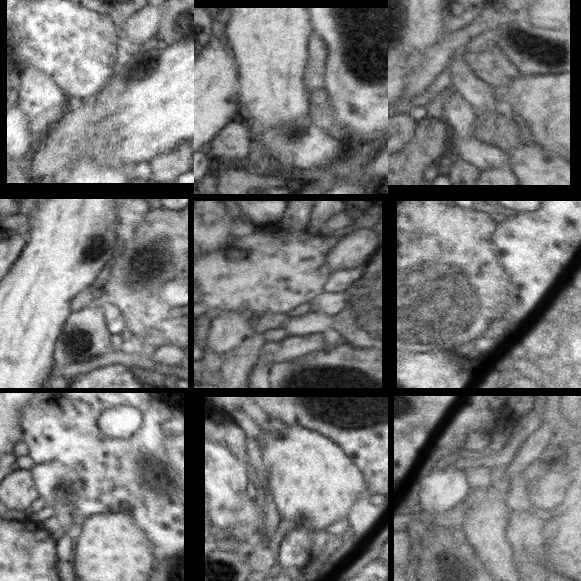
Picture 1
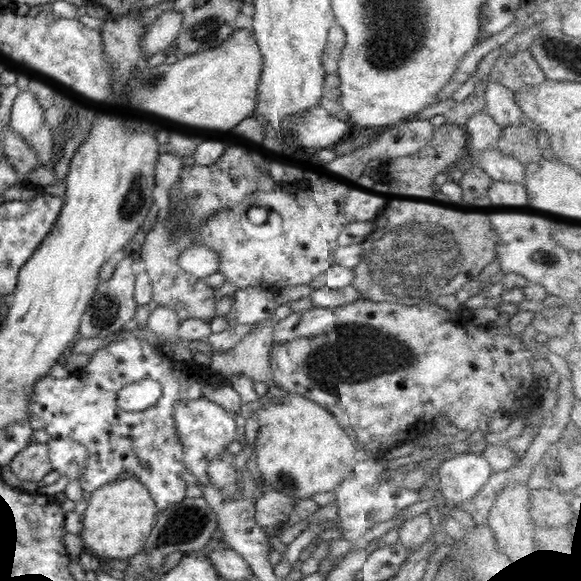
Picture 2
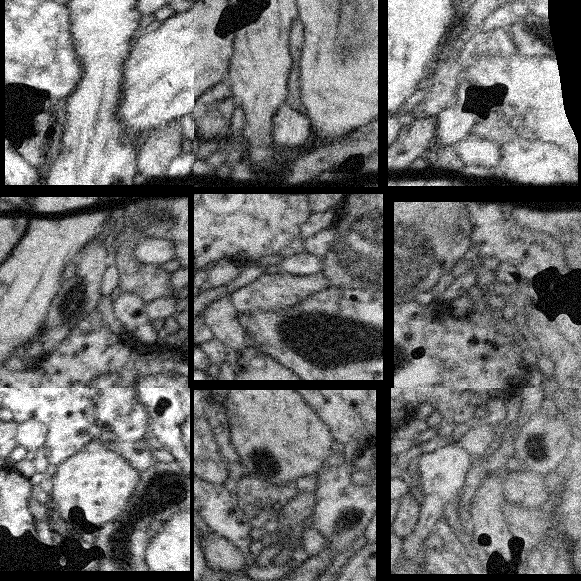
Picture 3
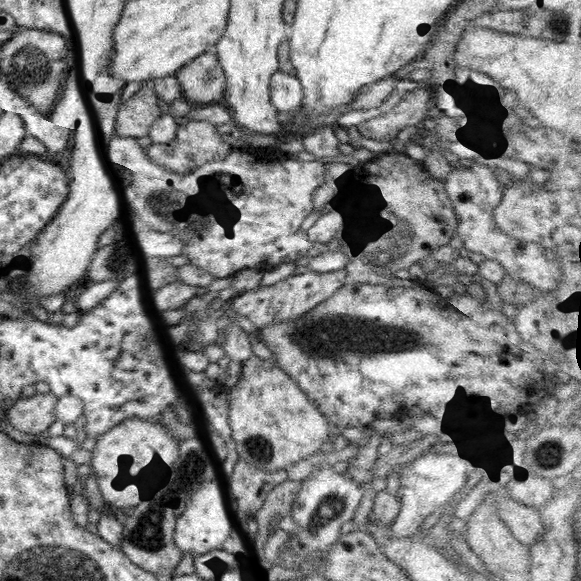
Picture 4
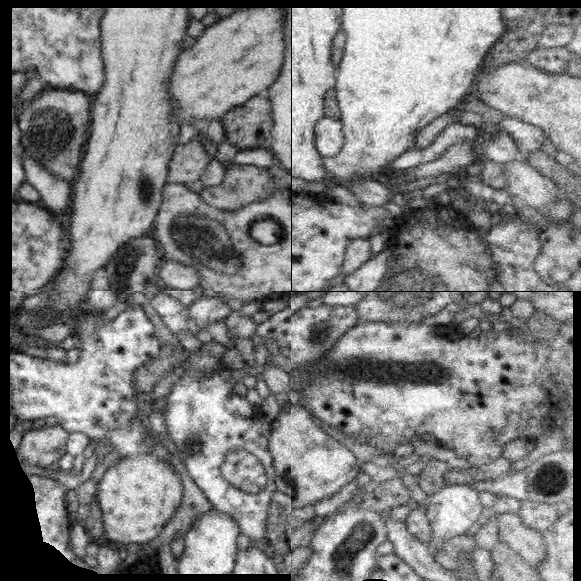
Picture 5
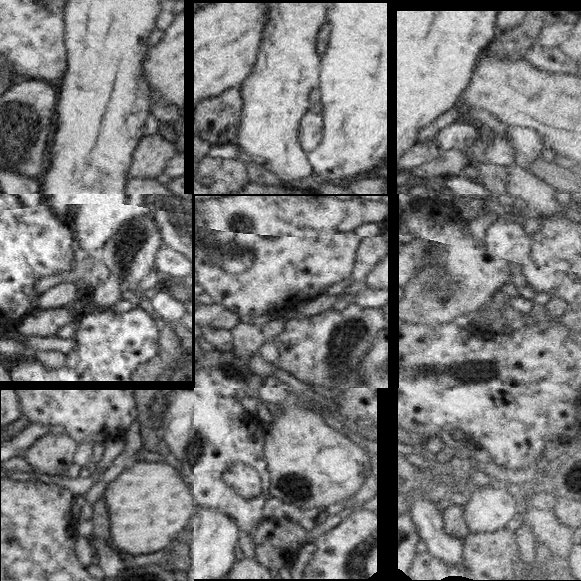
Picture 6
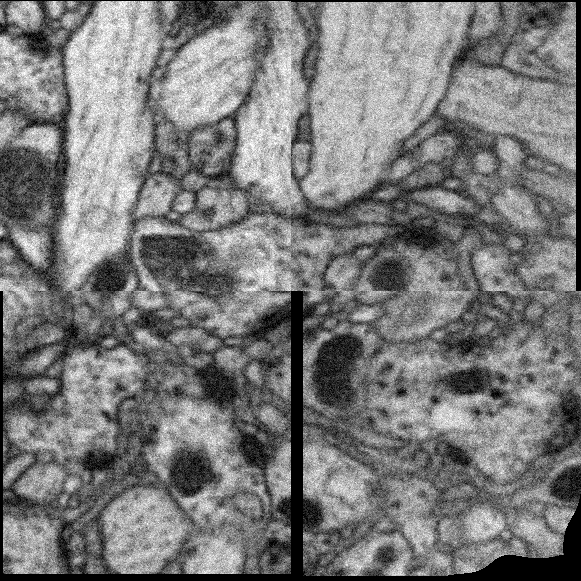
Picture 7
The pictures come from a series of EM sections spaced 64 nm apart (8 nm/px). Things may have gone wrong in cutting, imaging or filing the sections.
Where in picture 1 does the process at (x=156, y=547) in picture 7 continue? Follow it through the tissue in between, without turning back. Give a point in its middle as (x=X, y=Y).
(x=112, y=559)

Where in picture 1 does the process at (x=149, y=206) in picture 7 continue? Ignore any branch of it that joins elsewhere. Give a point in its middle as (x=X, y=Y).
(x=166, y=168)

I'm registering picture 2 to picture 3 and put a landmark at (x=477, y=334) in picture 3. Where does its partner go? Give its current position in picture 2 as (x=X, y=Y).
(x=497, y=342)

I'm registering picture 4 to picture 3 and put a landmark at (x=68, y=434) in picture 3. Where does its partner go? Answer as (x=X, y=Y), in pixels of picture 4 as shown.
(x=106, y=409)

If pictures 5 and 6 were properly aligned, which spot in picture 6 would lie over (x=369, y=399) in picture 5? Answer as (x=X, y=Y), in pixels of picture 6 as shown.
(x=402, y=398)

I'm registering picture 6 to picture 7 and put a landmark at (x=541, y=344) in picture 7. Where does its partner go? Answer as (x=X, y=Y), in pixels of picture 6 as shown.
(x=562, y=337)

